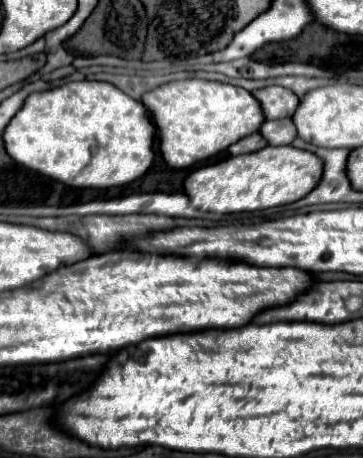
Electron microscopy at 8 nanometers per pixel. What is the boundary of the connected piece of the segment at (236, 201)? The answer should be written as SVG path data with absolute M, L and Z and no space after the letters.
M266 146L254 154L230 156L222 162L202 166L194 170L186 182L186 194L200 210L234 214L234 212L256 212L274 206L284 206L310 194L322 178L322 158L310 150L294 146Z

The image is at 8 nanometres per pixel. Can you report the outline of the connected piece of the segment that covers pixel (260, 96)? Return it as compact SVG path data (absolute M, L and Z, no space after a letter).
M268 86L262 90L254 90L252 94L262 104L266 120L278 120L278 118L294 116L294 112L300 104L300 98L282 86Z

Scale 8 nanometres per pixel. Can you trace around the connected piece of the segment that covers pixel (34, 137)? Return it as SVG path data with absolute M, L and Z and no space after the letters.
M98 80L68 82L60 88L36 92L26 98L24 108L12 118L4 132L6 152L22 166L74 188L126 186L144 176L154 162L156 128L142 102L130 98L116 86Z

